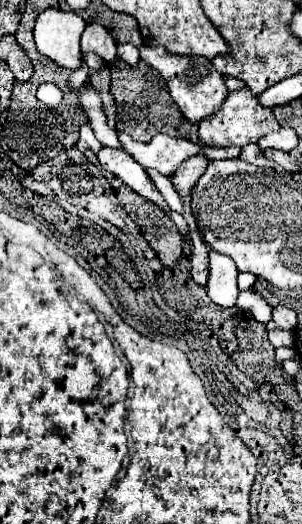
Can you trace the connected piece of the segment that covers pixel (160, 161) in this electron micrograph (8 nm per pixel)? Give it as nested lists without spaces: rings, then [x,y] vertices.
[[[120,132],[124,150],[134,156],[134,160],[144,168],[154,168],[160,174],[172,174],[186,158],[204,152],[202,146],[186,140],[172,138],[166,134],[156,134],[148,144],[132,140],[132,136]]]

